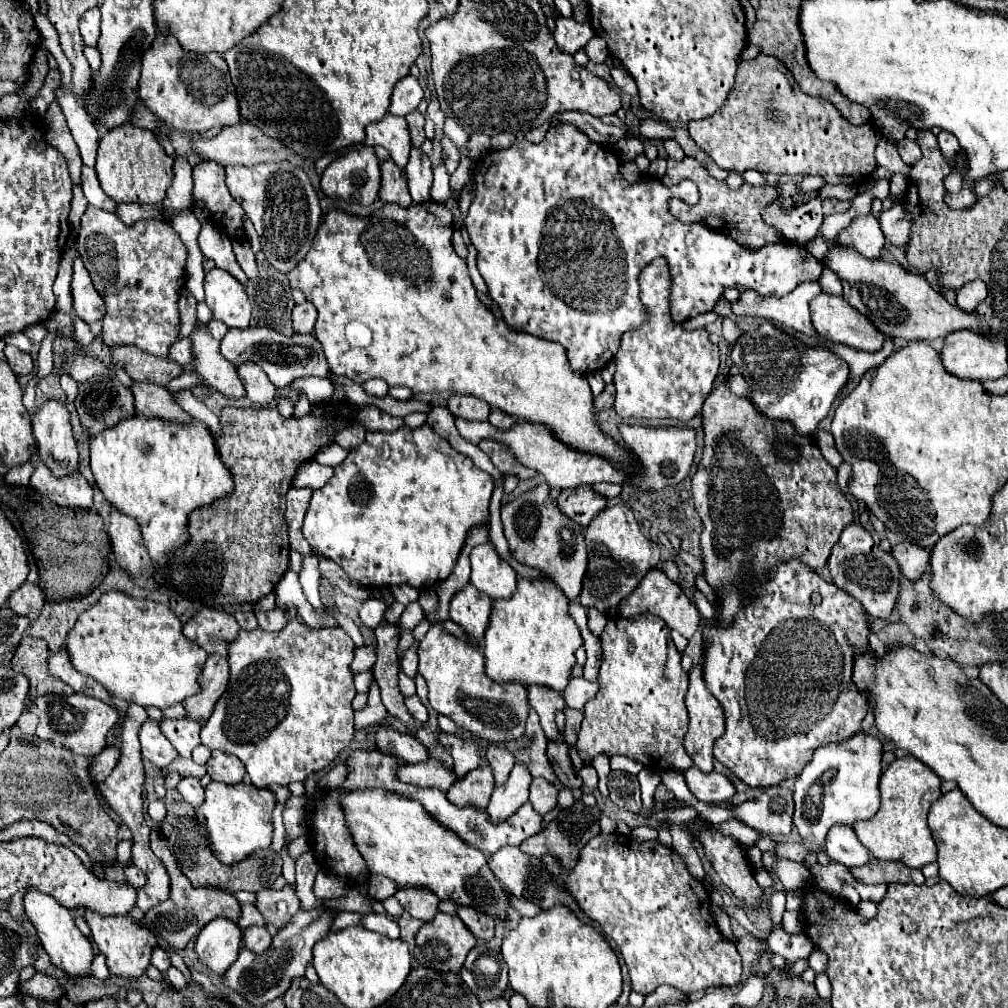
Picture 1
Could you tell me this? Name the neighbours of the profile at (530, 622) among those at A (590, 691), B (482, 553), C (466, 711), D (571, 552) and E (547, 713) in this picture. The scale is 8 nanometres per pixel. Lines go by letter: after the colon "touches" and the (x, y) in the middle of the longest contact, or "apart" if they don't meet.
A: touches (567, 686)
B: touches (510, 596)
C: touches (490, 678)
D: touches (558, 588)
E: touches (547, 688)

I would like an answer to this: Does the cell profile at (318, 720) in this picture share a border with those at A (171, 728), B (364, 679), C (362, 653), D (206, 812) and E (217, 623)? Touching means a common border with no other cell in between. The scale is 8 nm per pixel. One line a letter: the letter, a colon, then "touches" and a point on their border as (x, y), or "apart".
A: touches (200, 734)
B: touches (354, 685)
C: touches (351, 662)
D: touches (259, 787)
E: touches (231, 643)

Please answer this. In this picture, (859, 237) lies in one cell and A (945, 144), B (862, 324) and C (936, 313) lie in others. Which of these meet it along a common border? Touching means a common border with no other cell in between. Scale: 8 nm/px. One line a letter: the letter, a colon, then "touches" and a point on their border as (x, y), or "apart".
A: apart
B: apart
C: touches (858, 252)

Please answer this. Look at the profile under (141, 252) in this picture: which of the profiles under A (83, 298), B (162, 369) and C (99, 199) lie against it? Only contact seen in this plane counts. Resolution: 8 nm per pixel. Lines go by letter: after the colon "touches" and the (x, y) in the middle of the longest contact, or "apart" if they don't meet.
A: touches (93, 285)
B: touches (141, 350)
C: touches (100, 208)

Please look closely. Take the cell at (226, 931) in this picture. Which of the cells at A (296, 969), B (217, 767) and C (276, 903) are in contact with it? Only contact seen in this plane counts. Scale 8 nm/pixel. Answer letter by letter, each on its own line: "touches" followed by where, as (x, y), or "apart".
A: touches (235, 961)
B: apart
C: apart

